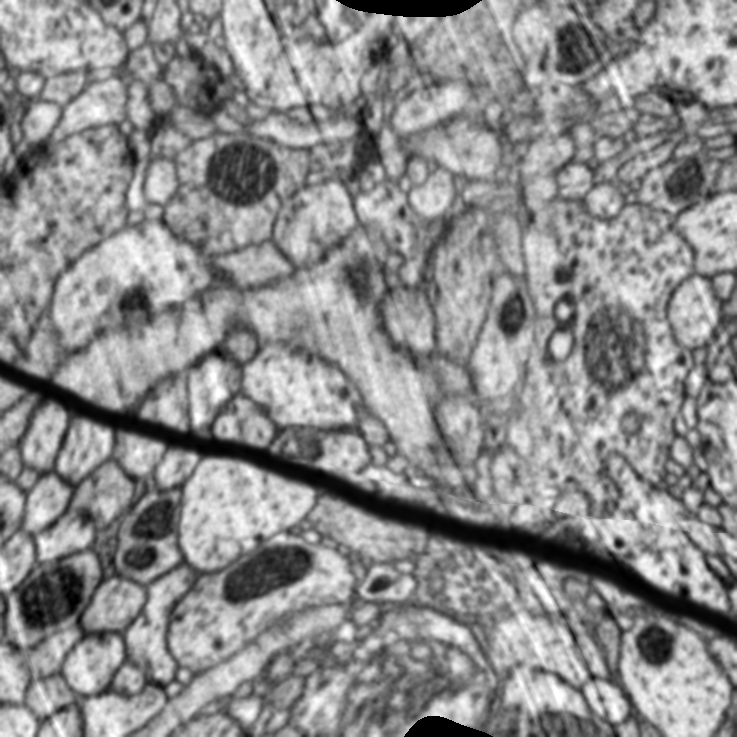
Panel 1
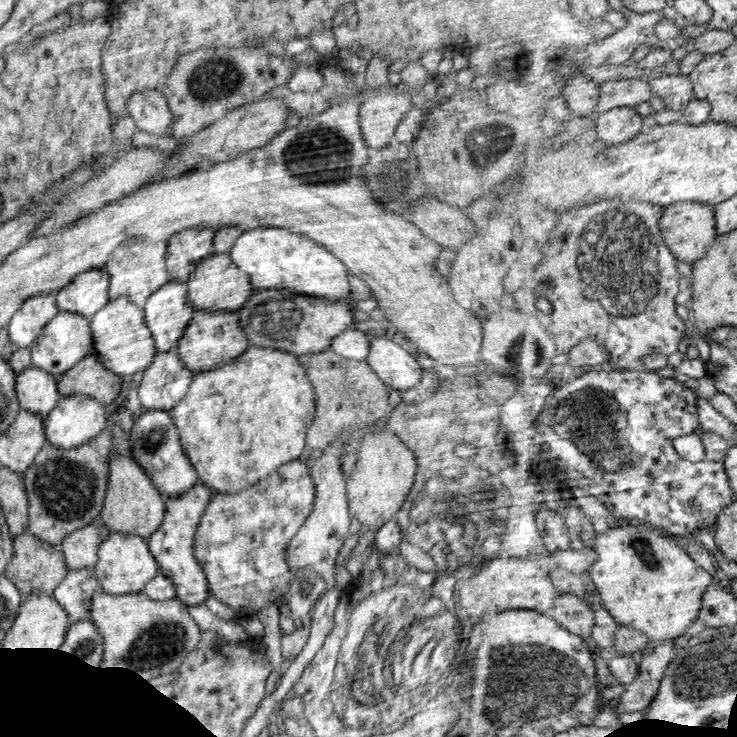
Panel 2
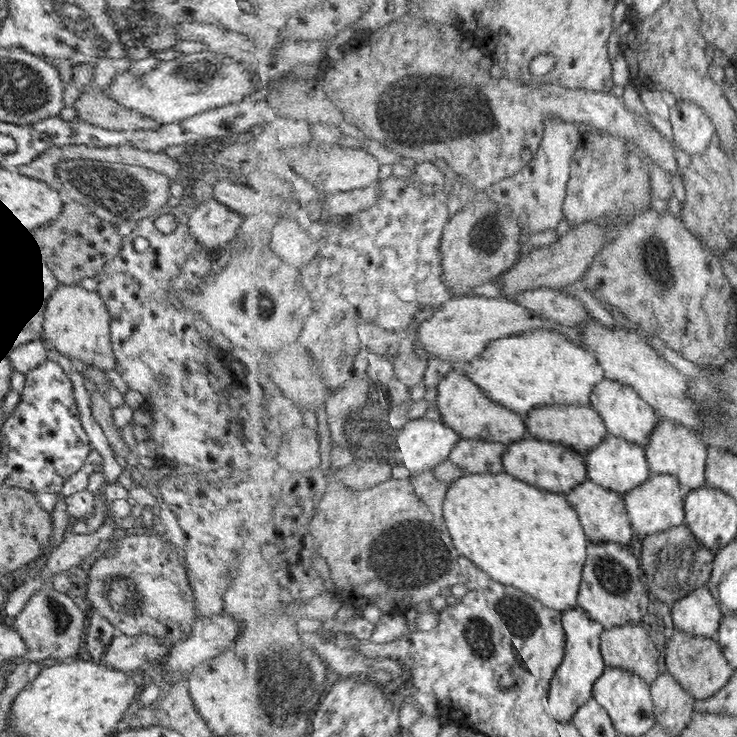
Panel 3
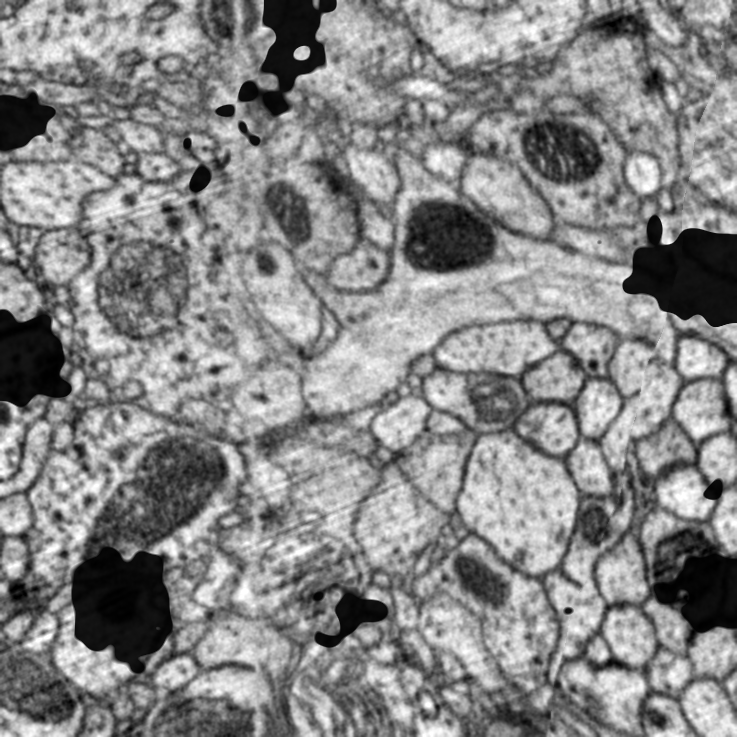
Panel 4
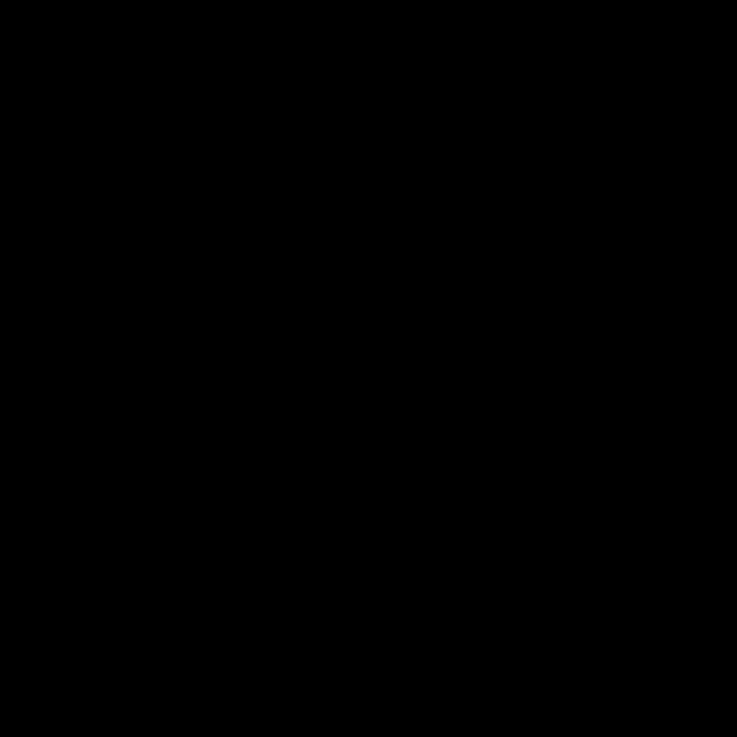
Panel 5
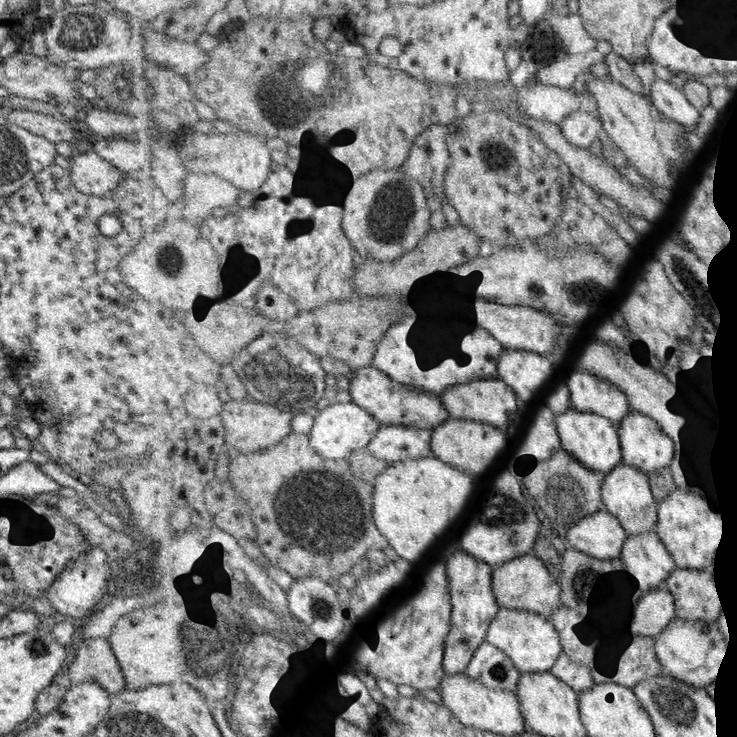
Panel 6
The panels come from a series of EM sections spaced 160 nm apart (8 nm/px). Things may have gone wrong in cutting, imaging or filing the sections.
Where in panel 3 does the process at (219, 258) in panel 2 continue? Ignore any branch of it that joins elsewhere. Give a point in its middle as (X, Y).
(580, 428)

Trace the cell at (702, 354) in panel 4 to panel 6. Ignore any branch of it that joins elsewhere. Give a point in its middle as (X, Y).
(591, 393)

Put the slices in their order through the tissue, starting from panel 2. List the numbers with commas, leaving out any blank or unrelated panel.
2, 4, 1, 6, 3

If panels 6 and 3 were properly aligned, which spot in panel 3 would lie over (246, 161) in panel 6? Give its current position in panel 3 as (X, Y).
(357, 172)

